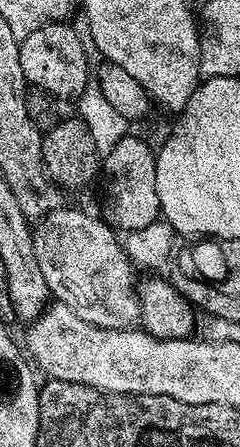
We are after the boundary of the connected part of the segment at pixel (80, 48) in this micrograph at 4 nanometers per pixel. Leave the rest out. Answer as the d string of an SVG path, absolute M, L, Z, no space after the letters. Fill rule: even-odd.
M68 22L41 24L34 34L20 41L20 65L29 85L35 86L61 101L79 98L89 87L88 64L90 58L84 53L84 40Z

